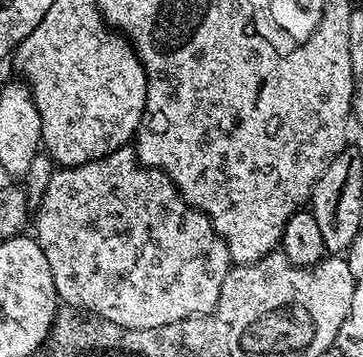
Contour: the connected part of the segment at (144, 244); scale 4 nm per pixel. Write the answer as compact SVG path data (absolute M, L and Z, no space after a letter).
M121 148L102 156L98 160L90 160L81 166L66 166L55 171L50 184L46 187L45 196L34 211L34 237L36 243L46 252L46 264L50 264L50 276L54 276L54 288L57 299L65 307L86 310L90 314L102 316L102 320L110 320L110 324L118 324L126 329L159 328L164 324L172 324L178 320L197 317L200 314L211 315L218 304L218 296L222 292L222 280L226 280L233 265L230 252L214 232L212 222L207 214L195 210L178 192L170 176L159 166L146 166L136 157L132 148Z

